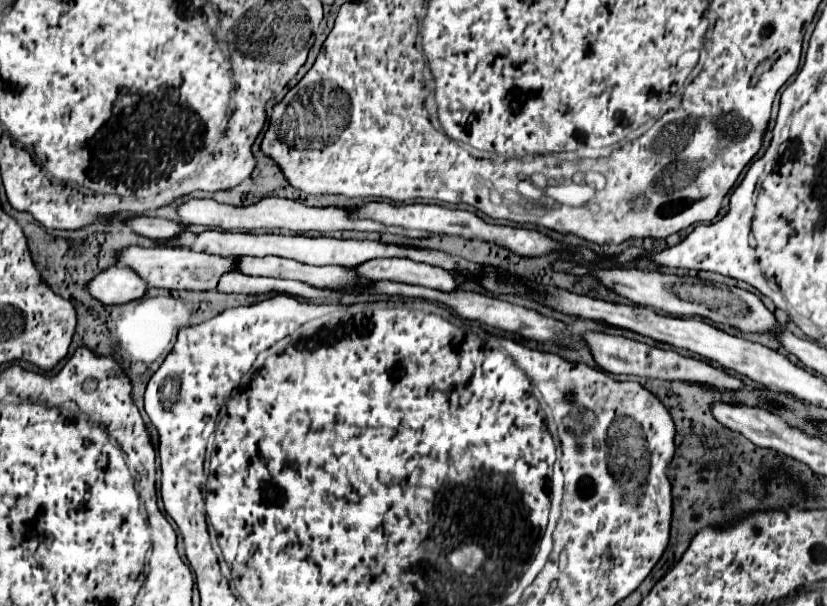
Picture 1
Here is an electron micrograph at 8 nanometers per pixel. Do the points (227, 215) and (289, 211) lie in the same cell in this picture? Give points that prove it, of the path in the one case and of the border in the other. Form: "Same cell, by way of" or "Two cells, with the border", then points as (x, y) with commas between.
Same cell, by way of (258, 213)

